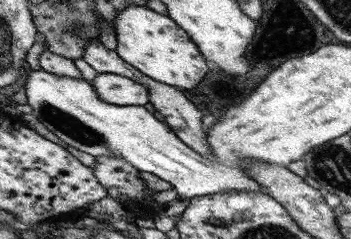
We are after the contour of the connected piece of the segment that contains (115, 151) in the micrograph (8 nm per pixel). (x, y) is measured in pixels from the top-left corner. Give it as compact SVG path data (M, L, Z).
M40 68L39 70L30 69L26 82L19 84L25 87L27 104L33 108L33 115L59 139L72 145L78 151L93 155L95 158L121 158L138 171L153 173L153 175L172 183L179 197L199 198L202 195L213 195L233 190L263 191L266 193L265 188L259 182L255 182L245 170L204 159L199 153L191 150L191 146L183 143L166 123L153 116L144 106L119 106L105 103L95 93L92 83L85 79L71 79L71 77L63 77L63 75L53 75L53 73Z

